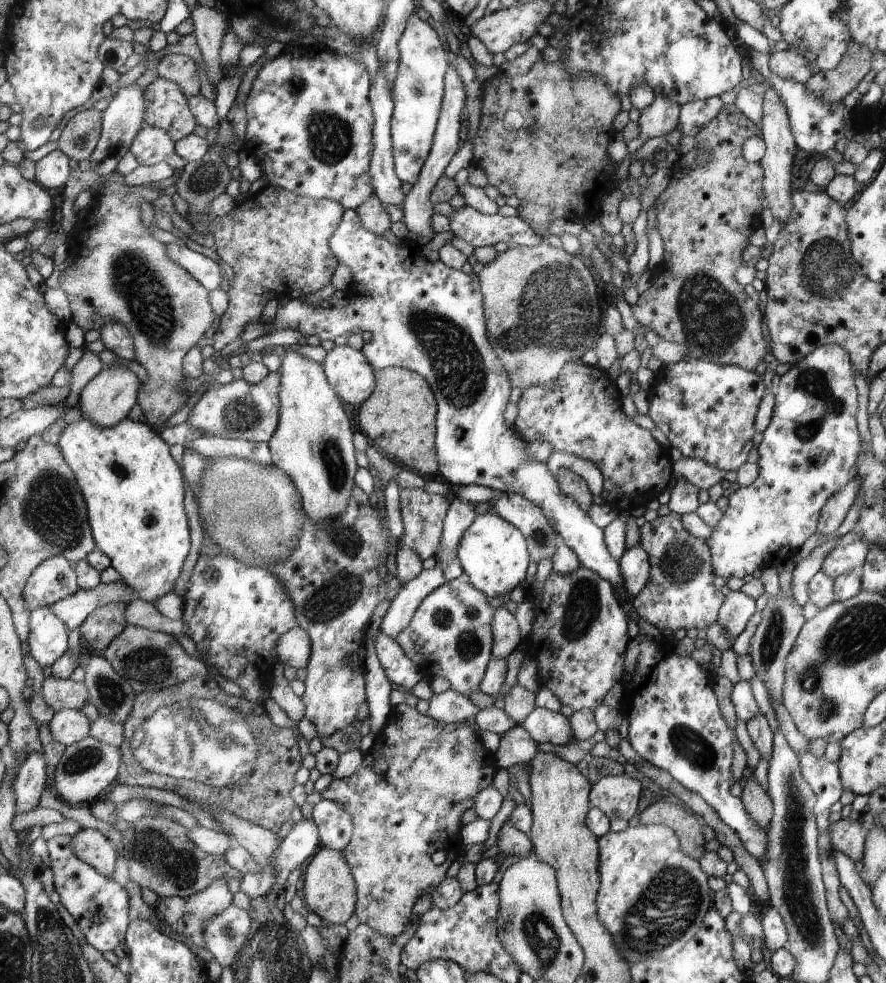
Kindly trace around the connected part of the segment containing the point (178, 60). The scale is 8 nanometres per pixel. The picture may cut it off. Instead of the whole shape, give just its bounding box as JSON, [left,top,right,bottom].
[157,55,200,97]

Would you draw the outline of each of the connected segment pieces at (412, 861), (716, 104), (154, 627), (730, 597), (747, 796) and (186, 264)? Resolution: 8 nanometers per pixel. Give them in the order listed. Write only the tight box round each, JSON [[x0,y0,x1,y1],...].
[[321,703,496,937],[680,97,725,137],[125,597,187,637],[718,591,756,638],[740,776,773,829],[166,243,224,289]]

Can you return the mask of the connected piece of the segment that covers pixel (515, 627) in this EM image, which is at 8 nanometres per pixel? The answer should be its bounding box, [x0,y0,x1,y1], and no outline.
[493,606,520,659]

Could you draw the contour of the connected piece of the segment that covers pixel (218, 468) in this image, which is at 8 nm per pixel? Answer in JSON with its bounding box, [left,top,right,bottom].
[196,457,305,570]

